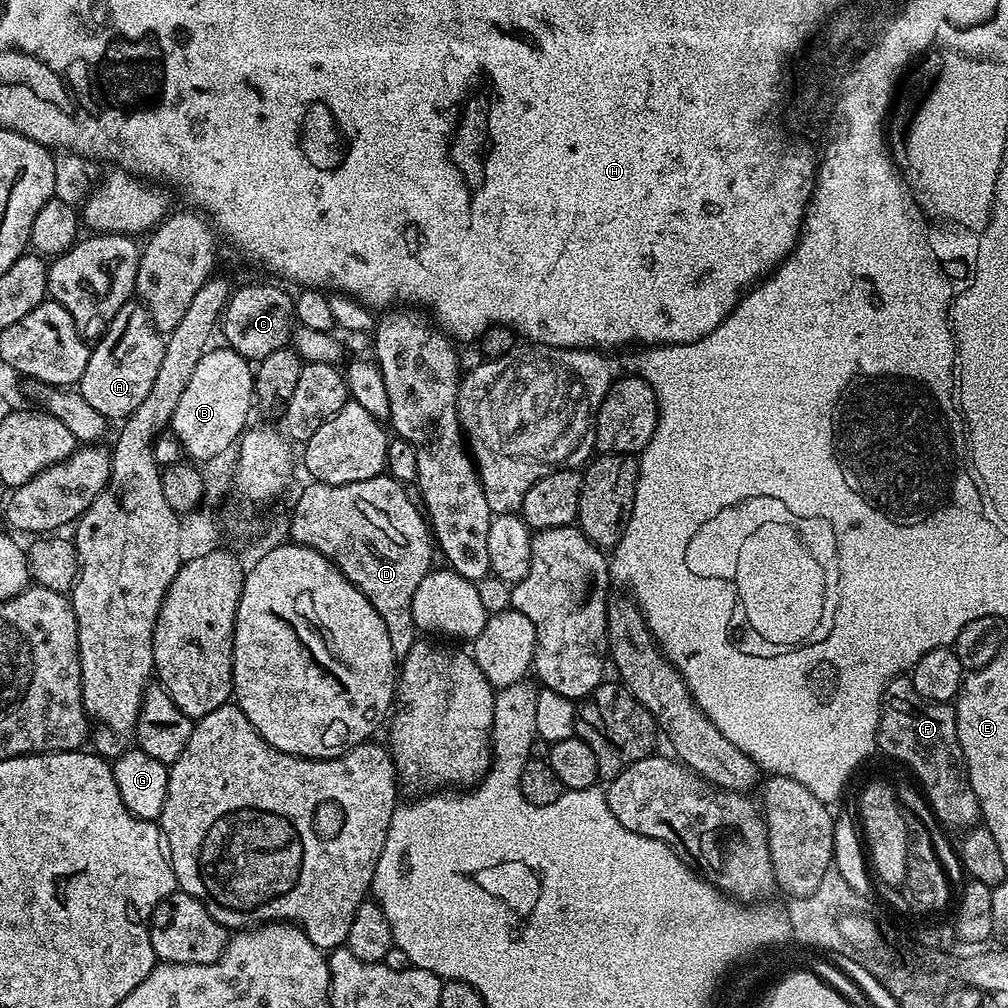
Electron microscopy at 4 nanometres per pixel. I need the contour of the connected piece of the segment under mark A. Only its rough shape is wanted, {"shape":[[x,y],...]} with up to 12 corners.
{"shape":[[139,299],[88,353],[82,398],[123,421],[150,394],[165,337]]}

